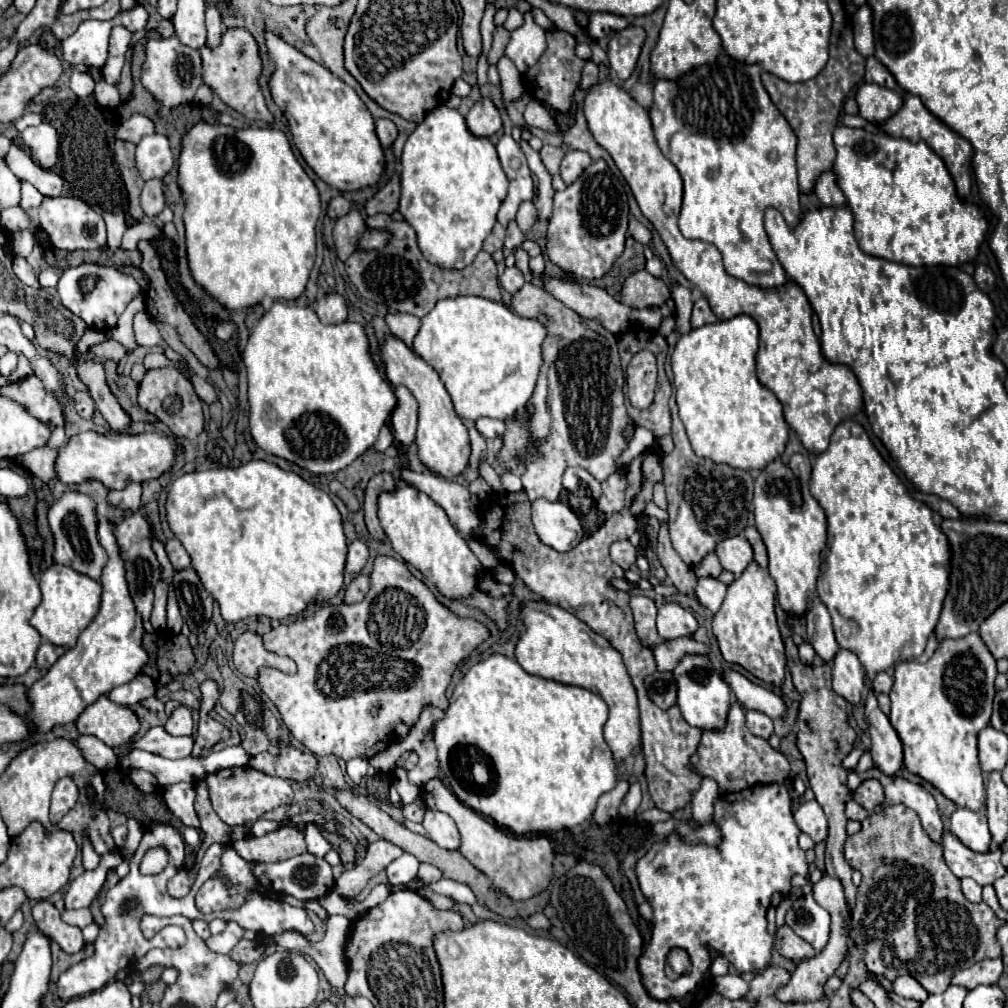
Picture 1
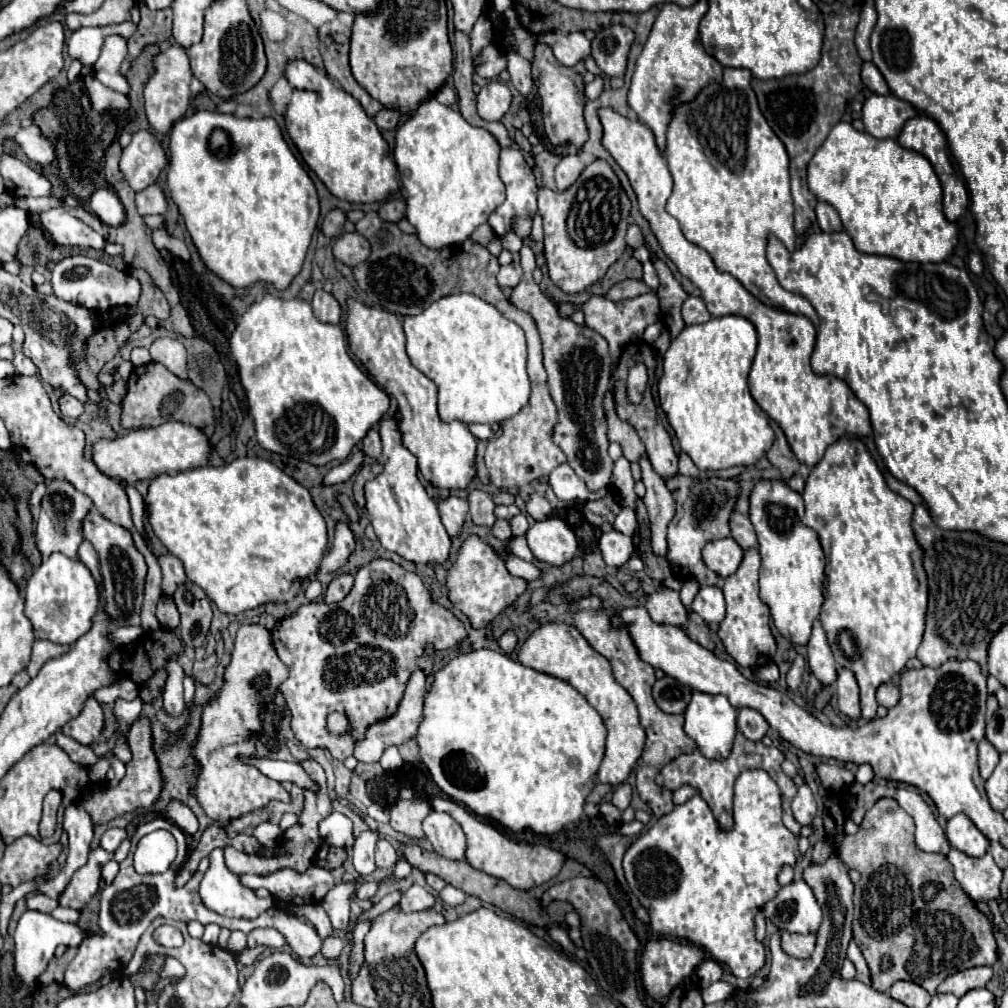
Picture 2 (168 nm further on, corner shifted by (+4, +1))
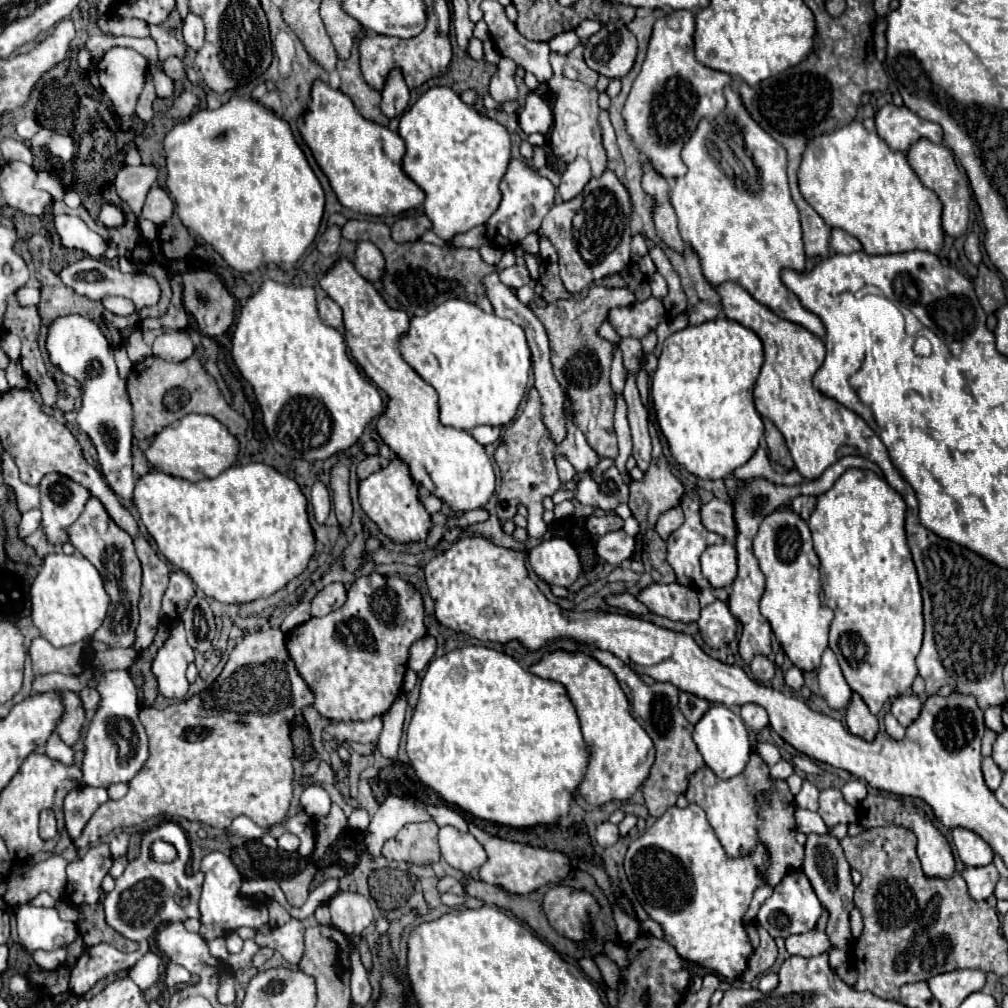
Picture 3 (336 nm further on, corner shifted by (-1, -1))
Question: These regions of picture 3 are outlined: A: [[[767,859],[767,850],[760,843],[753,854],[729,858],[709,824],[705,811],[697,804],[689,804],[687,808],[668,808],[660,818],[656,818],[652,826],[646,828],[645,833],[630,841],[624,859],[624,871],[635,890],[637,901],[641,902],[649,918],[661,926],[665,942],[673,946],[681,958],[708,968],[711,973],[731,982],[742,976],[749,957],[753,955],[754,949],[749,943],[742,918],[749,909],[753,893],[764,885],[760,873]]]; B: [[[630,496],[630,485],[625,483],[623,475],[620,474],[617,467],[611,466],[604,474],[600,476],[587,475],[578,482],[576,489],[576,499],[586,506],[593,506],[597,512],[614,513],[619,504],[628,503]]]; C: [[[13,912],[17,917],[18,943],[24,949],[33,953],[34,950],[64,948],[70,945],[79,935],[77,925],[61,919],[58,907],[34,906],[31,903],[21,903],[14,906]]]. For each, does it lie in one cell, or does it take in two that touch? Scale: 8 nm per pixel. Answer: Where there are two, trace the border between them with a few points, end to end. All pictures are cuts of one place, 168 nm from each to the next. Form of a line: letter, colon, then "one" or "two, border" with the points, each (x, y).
A: one
B: one
C: one

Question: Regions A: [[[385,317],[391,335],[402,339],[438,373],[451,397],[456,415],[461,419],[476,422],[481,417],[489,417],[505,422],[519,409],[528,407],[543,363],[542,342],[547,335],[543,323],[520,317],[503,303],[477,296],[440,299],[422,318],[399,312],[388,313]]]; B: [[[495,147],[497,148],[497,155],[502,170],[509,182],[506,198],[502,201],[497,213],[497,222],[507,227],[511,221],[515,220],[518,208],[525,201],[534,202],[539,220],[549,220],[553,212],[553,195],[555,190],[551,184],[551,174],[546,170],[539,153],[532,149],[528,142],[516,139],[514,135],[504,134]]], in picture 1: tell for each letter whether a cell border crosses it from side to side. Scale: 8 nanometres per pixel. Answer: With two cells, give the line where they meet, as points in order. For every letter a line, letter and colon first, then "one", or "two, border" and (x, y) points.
A: two, border (420, 318), (419, 328), (413, 336), (411, 347)
B: two, border (518, 139), (519, 149), (524, 155), (527, 166), (535, 181), (534, 200)

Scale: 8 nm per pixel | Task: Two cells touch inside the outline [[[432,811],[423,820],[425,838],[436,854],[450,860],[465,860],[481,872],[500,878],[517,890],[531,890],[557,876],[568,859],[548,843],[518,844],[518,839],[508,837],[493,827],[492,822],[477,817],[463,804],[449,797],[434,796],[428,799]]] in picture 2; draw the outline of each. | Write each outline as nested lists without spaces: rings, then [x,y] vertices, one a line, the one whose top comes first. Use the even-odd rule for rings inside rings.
[[[434,796],[428,799],[433,811],[450,814],[464,831],[466,837],[465,861],[494,878],[500,878],[517,890],[531,890],[547,883],[557,876],[568,859],[560,851],[549,847],[548,843],[542,844],[518,844],[518,839],[508,837],[493,827],[492,822],[477,817],[463,804],[459,804],[449,797]]]
[[[432,810],[423,820],[423,830],[425,838],[434,848],[433,852],[444,858],[450,858],[450,860],[465,860],[466,837],[460,824],[450,814]]]

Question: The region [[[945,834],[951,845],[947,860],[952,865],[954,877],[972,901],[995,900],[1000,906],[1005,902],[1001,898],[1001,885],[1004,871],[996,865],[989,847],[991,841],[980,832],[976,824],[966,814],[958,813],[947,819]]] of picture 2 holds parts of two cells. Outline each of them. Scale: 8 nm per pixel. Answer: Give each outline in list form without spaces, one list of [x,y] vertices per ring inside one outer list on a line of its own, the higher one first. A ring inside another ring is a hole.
[[[958,813],[947,819],[945,834],[951,847],[958,848],[973,858],[980,858],[989,851],[991,841],[966,814]]]
[[[950,847],[947,860],[952,865],[954,877],[972,901],[995,900],[1000,906],[1004,906],[1005,902],[1001,898],[1001,885],[1004,871],[996,865],[991,851],[986,851],[986,854],[980,858],[973,858],[965,852],[958,850],[958,848]]]

